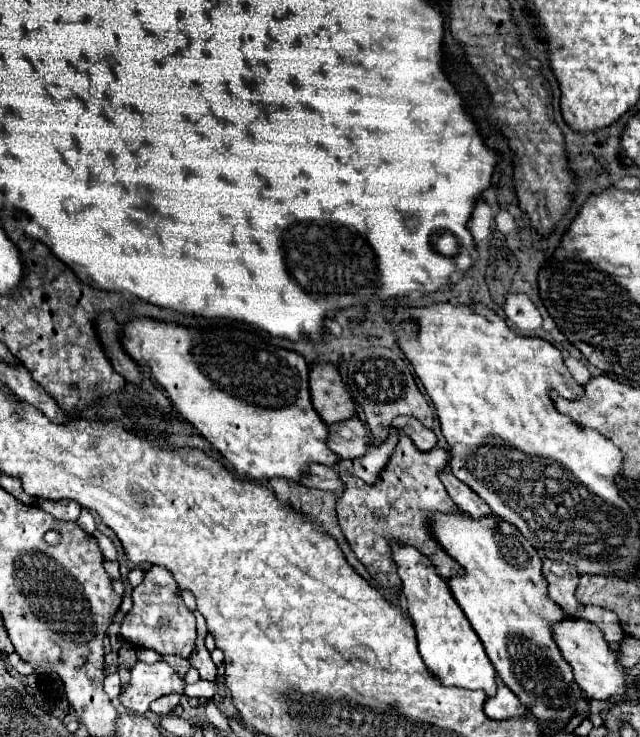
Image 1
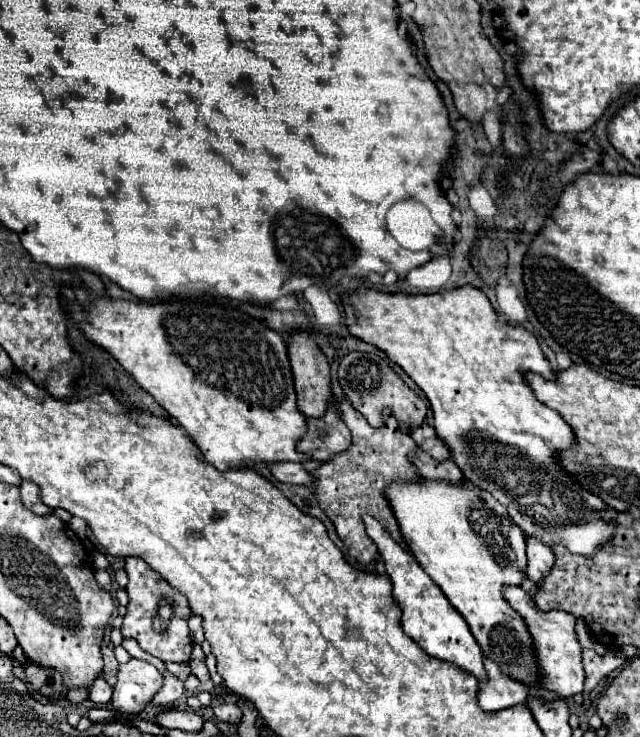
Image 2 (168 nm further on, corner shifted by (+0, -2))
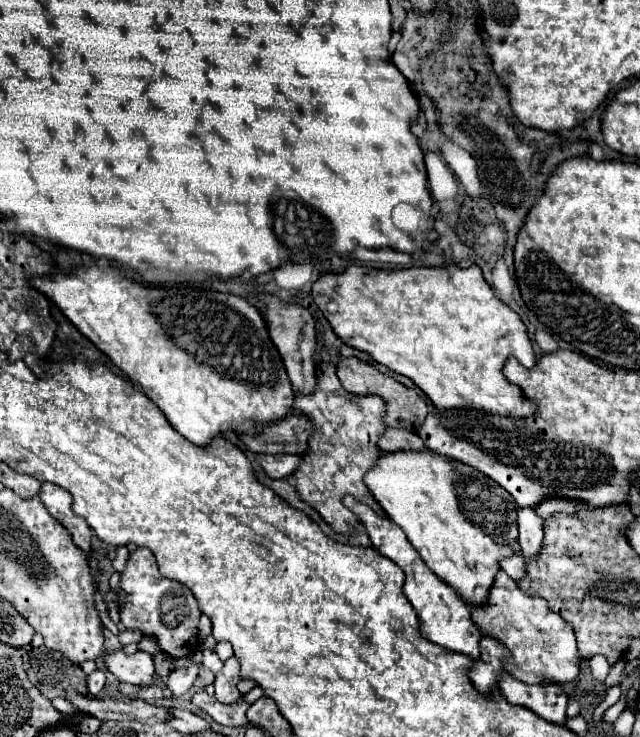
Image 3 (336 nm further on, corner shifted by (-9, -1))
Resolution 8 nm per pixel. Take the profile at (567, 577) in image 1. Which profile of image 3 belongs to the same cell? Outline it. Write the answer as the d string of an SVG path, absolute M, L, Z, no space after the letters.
M518 507L516 513L518 513L518 519L516 519L518 541L522 547L522 555L526 559L536 559L542 547L542 521L534 513L534 509Z

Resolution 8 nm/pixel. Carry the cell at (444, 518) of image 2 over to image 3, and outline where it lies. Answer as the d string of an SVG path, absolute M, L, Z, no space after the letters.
M424 449L424 453L384 453L364 475L364 483L376 497L378 505L384 507L384 513L402 527L424 563L470 605L484 605L494 575L500 571L498 561L520 551L516 537L516 503L510 493L478 469L428 449Z

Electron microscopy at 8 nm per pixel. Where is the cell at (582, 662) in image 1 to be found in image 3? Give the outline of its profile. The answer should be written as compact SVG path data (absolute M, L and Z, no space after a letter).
M504 571L496 573L488 601L482 607L472 607L472 621L482 633L496 637L510 651L508 673L516 679L524 683L564 683L578 677L580 655L572 627L560 615L552 613L544 599L526 595Z

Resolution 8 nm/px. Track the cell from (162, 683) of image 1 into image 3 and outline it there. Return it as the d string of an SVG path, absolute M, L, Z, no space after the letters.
M116 649L104 655L104 663L106 663L106 669L118 681L126 681L132 685L150 685L150 683L162 685L160 681L154 679L152 657L144 651L130 655L130 653L124 653L122 649Z

